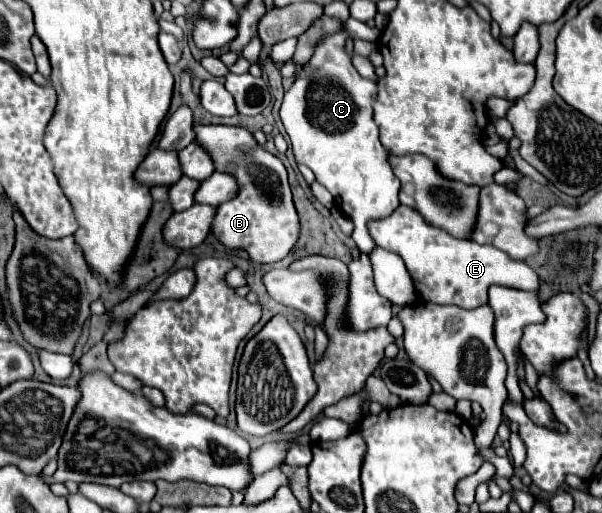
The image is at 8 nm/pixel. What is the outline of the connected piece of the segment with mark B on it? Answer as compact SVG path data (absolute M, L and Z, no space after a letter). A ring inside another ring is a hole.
M195 124L193 132L195 132L195 142L201 148L205 148L207 154L211 156L215 170L223 172L223 174L231 174L239 186L239 192L233 200L217 206L217 212L215 212L215 218L211 224L211 234L229 250L245 250L249 254L249 258L257 264L273 264L273 262L283 260L295 248L299 234L301 234L299 216L293 206L293 198L291 198L289 182L287 182L287 170L285 170L283 162L277 156L273 156L271 152L267 152L263 146L259 146L257 140L253 138L253 134L245 128Z

